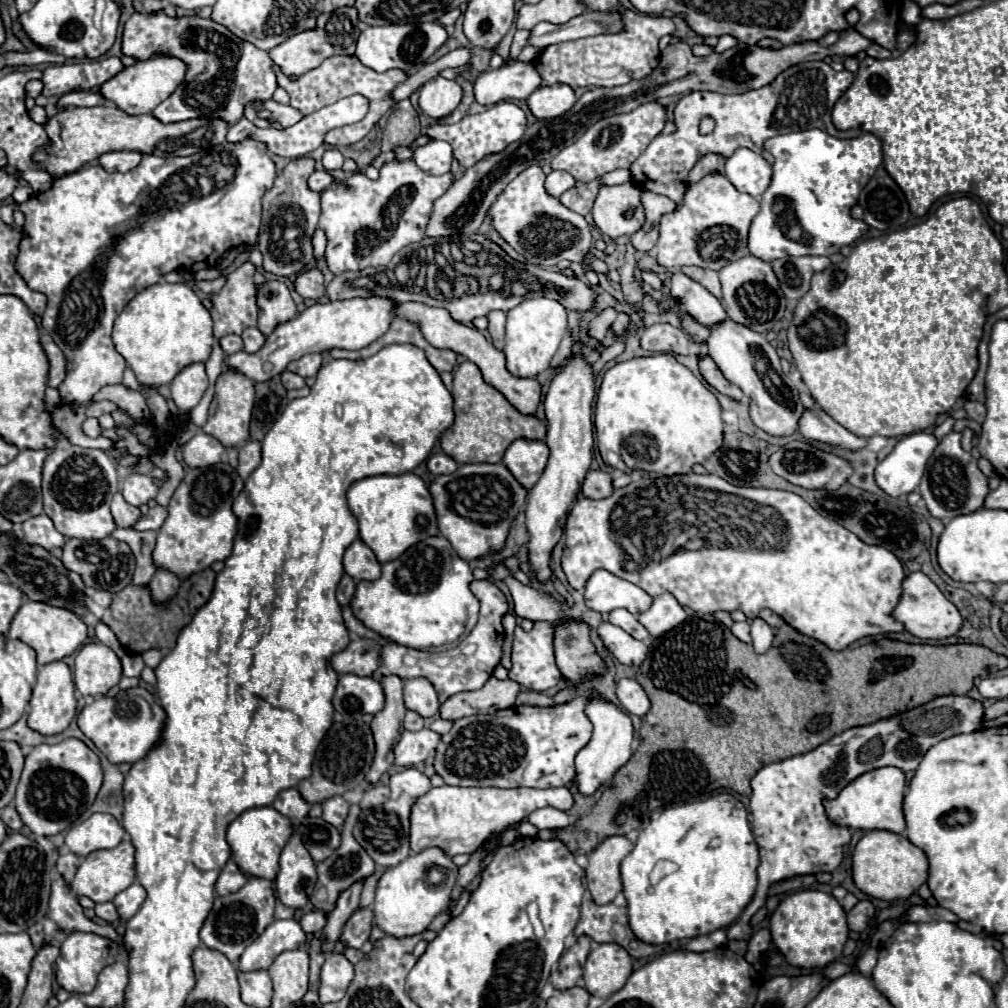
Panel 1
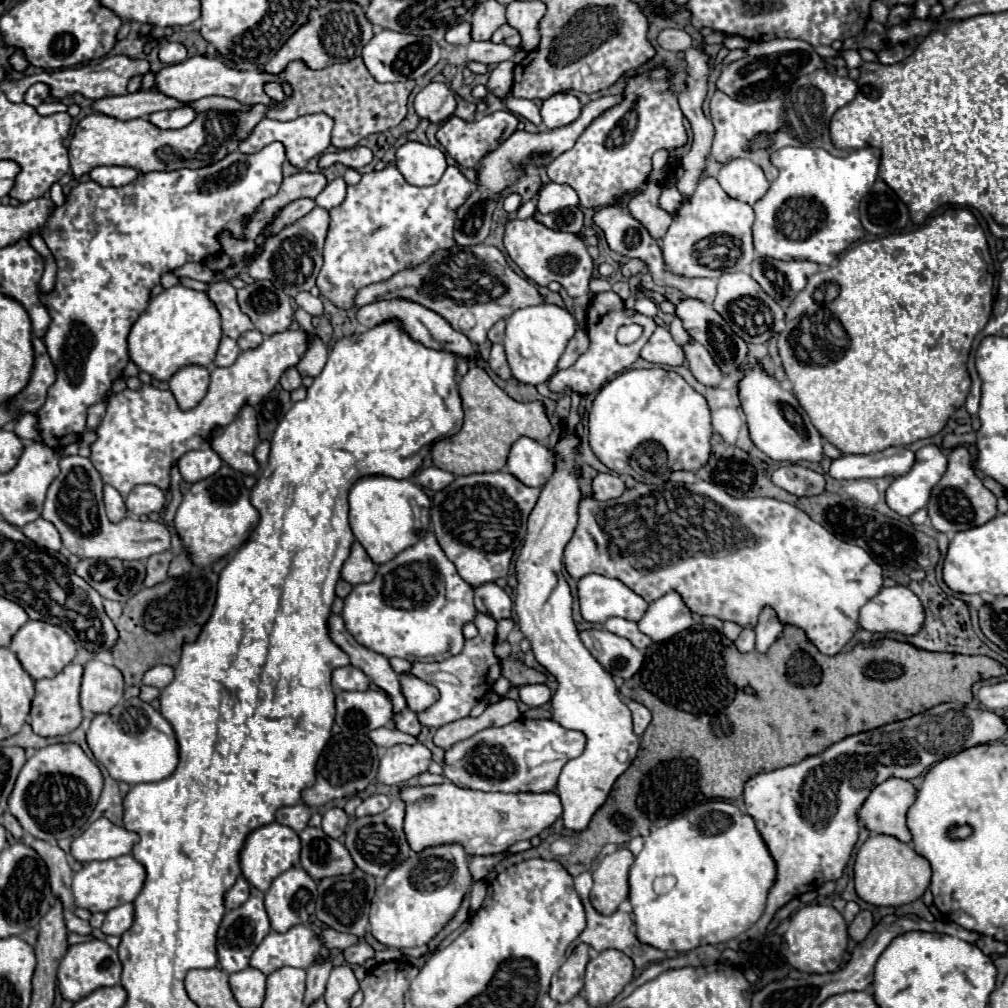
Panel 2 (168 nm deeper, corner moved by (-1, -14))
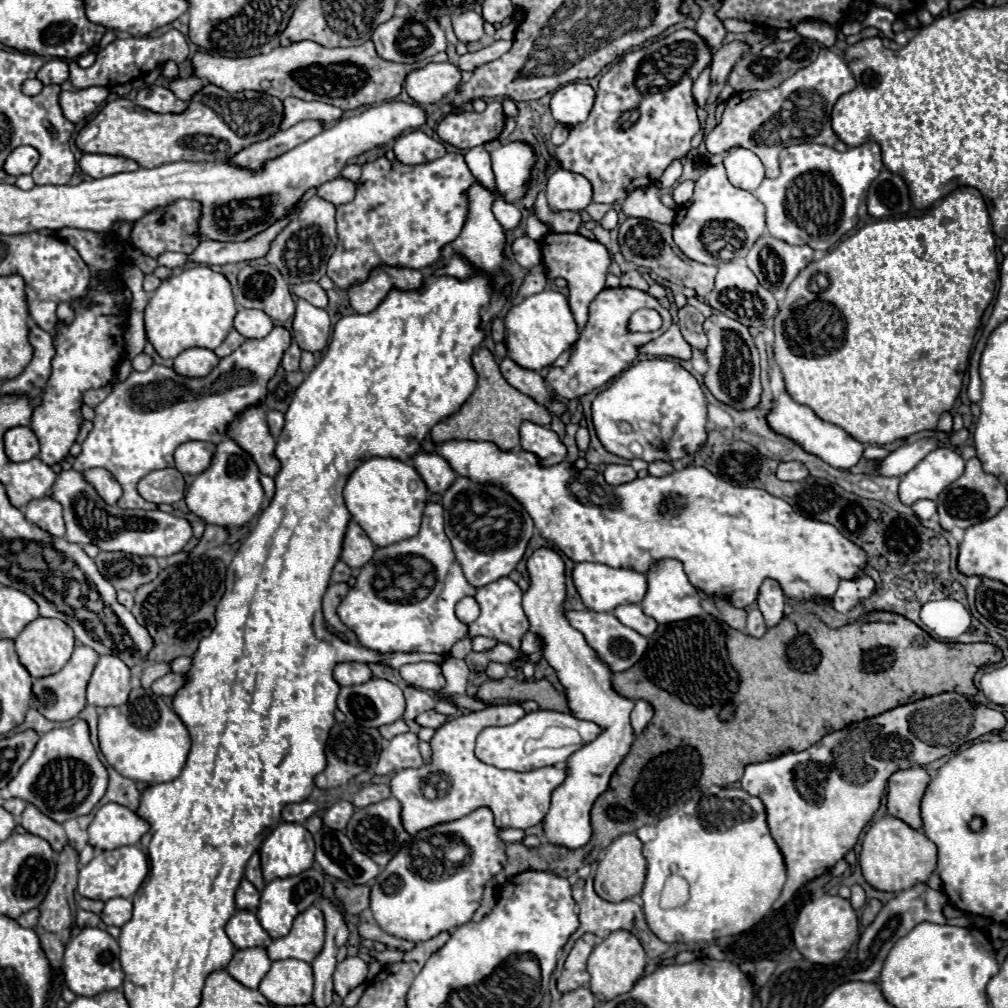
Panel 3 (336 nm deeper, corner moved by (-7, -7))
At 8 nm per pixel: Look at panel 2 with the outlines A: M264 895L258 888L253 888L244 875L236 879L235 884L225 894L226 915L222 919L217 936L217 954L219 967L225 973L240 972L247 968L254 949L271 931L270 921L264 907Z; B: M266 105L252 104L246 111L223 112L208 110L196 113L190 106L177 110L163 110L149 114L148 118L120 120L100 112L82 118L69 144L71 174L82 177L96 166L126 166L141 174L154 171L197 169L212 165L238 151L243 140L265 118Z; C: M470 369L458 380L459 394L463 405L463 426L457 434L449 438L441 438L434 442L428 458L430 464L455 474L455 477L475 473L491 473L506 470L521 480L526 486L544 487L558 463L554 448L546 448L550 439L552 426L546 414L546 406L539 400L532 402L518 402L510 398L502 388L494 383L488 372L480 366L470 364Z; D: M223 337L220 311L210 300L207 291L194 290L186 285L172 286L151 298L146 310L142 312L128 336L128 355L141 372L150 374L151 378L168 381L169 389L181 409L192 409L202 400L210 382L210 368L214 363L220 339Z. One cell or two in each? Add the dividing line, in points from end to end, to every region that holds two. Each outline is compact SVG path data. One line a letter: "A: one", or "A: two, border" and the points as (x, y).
A: two, border (251, 887), (245, 902), (227, 911)
B: two, border (197, 113), (186, 125), (177, 129), (159, 128), (151, 123), (148, 118)
C: two, border (545, 442), (540, 442), (526, 435), (519, 436), (511, 444), (508, 451), (506, 469)
D: two, border (209, 368), (197, 363), (182, 365), (169, 378), (169, 381)

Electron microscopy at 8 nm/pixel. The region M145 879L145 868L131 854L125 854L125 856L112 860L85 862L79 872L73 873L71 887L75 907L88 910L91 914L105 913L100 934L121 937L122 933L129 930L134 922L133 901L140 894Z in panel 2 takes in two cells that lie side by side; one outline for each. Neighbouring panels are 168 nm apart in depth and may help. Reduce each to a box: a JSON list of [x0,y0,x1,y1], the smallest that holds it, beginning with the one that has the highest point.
[[71,854,145,914],[99,903,133,937]]

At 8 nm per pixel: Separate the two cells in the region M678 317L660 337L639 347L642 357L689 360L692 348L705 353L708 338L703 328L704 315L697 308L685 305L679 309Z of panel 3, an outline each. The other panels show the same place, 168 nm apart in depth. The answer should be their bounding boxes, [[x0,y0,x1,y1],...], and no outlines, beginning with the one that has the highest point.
[[678,305,708,353],[639,322,692,359]]

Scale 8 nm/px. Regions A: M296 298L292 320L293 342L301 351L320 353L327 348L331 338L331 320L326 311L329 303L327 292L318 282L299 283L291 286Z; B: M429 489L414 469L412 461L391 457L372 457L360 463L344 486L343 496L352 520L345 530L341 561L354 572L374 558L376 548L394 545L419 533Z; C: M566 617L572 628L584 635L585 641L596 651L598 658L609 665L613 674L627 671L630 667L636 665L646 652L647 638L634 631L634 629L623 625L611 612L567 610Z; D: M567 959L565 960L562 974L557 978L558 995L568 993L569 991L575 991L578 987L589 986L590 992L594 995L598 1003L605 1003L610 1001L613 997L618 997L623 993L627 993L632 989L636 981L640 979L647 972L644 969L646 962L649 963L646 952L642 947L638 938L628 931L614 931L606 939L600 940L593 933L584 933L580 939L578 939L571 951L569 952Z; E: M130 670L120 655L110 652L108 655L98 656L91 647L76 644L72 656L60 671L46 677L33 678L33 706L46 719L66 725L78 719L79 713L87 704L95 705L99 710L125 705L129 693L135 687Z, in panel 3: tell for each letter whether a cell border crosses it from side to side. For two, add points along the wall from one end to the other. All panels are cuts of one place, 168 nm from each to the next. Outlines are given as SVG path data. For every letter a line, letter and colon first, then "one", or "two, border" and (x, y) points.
A: two, border (296, 299), (298, 297), (304, 298), (312, 304), (325, 309)
B: two, border (352, 520), (365, 534), (377, 547)
C: one
D: two, border (598, 940), (587, 959), (587, 973), (590, 976), (588, 984)
E: two, border (99, 656), (93, 666), (86, 686), (87, 703)

